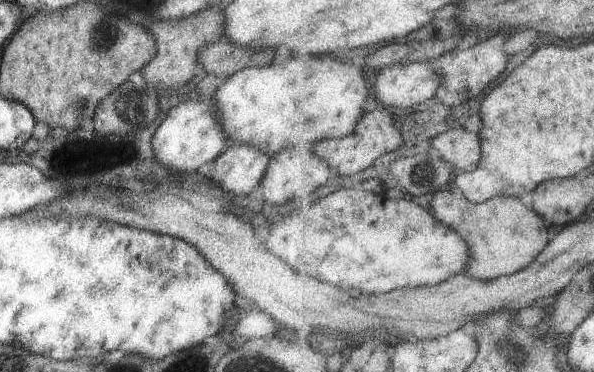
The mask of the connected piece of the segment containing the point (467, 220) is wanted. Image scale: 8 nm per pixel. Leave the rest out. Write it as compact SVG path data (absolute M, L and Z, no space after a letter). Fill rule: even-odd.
M453 186L437 191L433 195L430 203L433 214L437 214L441 222L447 222L453 230L457 230L469 245L470 250L473 250L469 274L477 280L493 280L521 272L545 250L551 239L552 233L546 220L543 220L535 209L527 208L519 197L495 197L484 203L474 203Z

